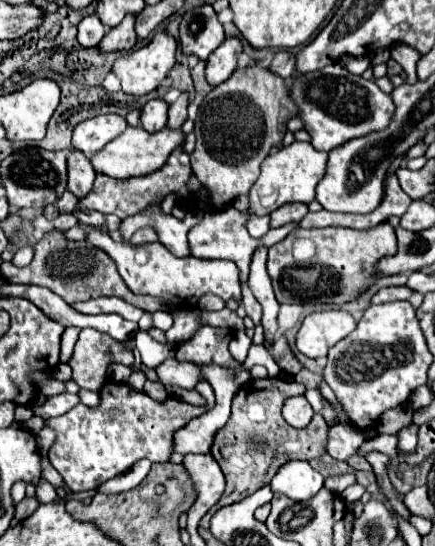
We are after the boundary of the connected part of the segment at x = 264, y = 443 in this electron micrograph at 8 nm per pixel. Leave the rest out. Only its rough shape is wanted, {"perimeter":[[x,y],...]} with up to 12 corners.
{"perimeter":[[251,380],[215,434],[227,488],[217,508],[269,484],[289,460],[319,460],[327,424],[291,428],[283,402],[306,388]]}

